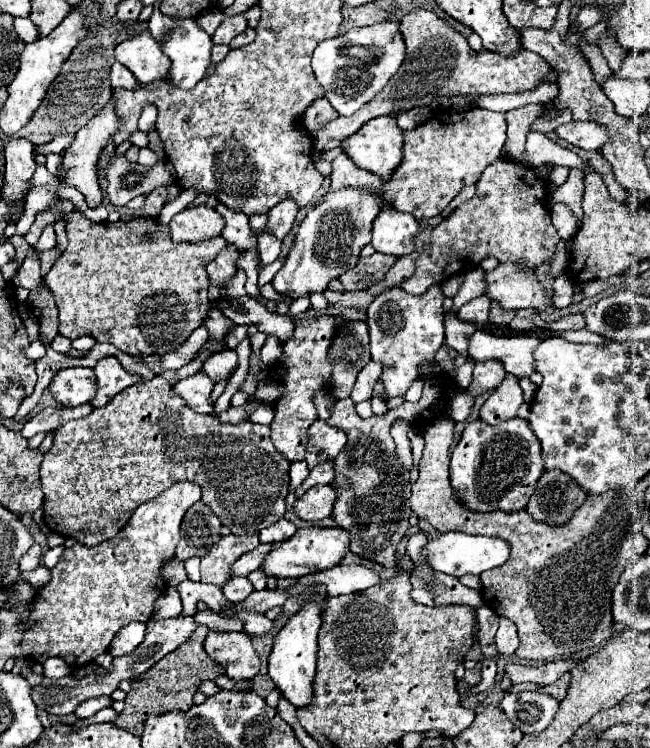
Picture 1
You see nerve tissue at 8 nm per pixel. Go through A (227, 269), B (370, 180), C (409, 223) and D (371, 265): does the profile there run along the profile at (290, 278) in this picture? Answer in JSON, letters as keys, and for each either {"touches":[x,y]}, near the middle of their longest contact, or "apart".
{"A":"apart","B":{"touches":[359,188]},"C":{"touches":[372,224]},"D":{"touches":[350,268]}}

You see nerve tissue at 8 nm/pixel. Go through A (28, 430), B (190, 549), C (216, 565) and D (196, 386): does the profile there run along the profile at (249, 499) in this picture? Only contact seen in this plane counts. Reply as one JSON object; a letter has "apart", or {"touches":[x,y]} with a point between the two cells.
{"A":{"touches":[73,419]},"B":{"touches":[212,511]},"C":{"touches":[243,534]},"D":{"touches":[186,403]}}

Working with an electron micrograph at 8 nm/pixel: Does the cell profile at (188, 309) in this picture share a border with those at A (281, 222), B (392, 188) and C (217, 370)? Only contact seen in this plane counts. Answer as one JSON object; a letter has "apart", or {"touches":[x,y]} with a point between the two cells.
{"A":"apart","B":"apart","C":"apart"}

